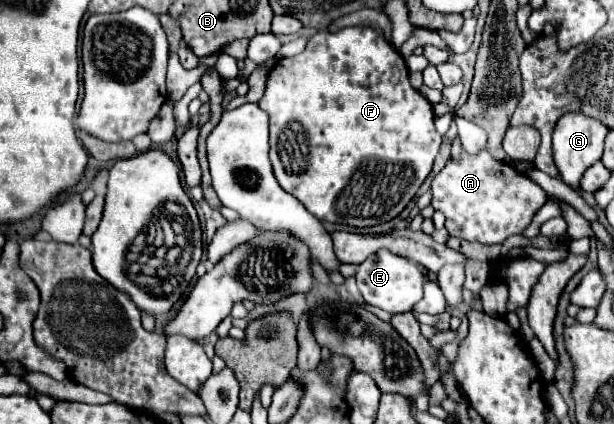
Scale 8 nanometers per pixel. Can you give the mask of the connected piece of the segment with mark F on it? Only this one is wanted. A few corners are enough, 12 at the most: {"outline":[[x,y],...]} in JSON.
{"outline":[[371,27],[279,59],[277,183],[319,221],[395,219],[441,135]]}

